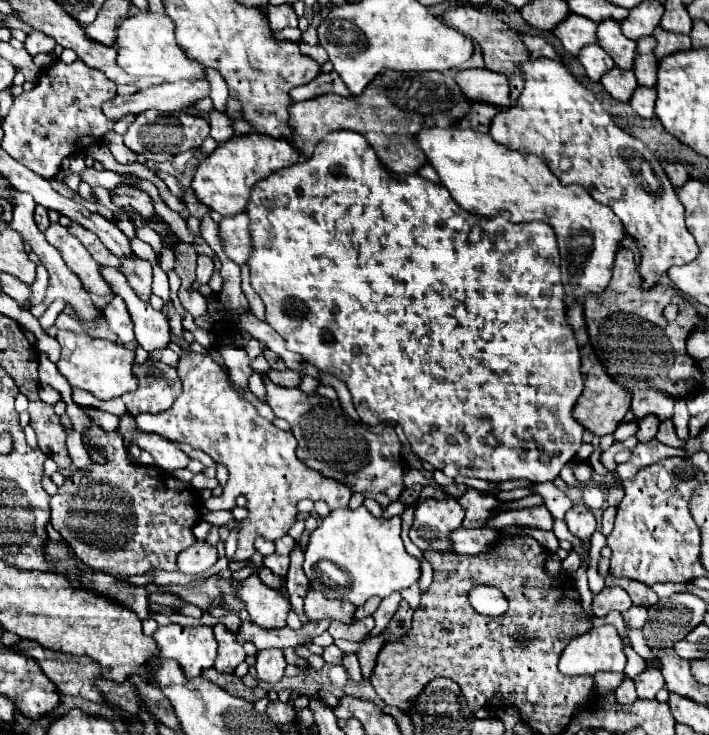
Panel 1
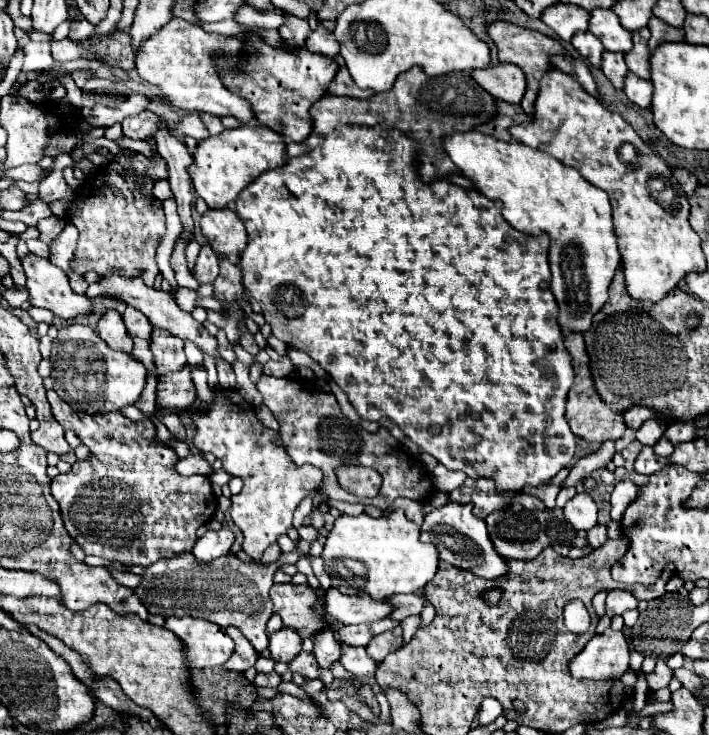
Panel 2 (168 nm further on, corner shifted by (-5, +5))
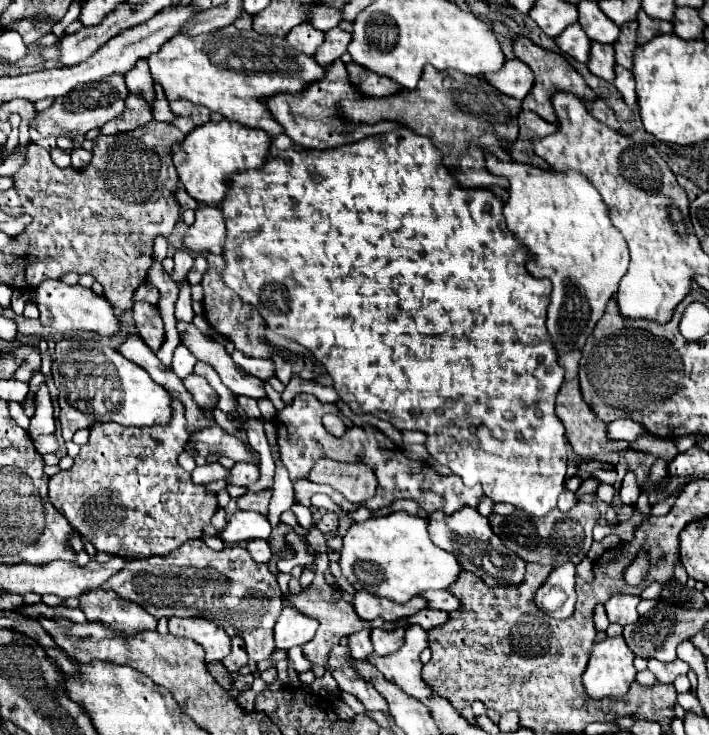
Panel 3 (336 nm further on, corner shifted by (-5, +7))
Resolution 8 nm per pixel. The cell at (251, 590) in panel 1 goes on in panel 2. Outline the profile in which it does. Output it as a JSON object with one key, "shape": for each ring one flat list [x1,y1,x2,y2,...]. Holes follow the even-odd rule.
{"shape":[[275,584,271,590,271,598,275,604,273,610,281,616,283,626,295,626,303,638,313,638,329,626,335,628,337,624,327,614,315,612,319,592,307,584]]}

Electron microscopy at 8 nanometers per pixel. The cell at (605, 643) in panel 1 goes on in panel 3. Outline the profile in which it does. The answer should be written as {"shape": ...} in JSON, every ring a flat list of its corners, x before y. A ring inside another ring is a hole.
{"shape":[[623,636,595,642,587,668,581,676,585,692,591,698,623,696,637,674,633,658,635,654,629,650]]}

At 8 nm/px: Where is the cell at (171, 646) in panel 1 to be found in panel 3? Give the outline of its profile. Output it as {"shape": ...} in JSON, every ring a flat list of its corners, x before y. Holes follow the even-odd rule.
{"shape":[[169,618,169,632,179,638,195,640,205,650,205,662,223,660,231,652,231,638,225,636,223,628,201,618]]}

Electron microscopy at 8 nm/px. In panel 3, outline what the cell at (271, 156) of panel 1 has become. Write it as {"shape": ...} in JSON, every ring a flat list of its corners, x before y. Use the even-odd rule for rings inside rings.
{"shape":[[229,120,207,122,187,134,179,146,173,146,173,162,189,196,197,202,217,206,225,198,225,192,229,192,229,176,233,176,233,172,263,168,269,156,269,146,271,136,257,128,245,128]]}

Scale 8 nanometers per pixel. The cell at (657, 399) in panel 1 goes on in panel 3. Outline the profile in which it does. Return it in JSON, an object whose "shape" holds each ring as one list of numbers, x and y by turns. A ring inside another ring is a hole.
{"shape":[[623,416,621,420,613,420,607,426,607,434,613,440,627,440,633,442,637,440,641,434,645,434,645,428,641,428,641,424,637,424,635,420,629,420,627,416]]}

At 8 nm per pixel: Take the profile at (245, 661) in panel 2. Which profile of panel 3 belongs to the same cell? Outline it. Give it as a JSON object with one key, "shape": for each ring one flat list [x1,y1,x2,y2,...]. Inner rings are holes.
{"shape":[[235,636,233,638,233,648,231,648,231,654,223,660,223,666,235,674,241,666,247,664,247,652,245,652,245,642,241,640,241,636]]}

